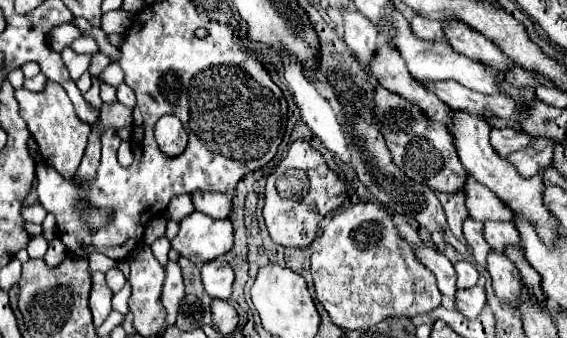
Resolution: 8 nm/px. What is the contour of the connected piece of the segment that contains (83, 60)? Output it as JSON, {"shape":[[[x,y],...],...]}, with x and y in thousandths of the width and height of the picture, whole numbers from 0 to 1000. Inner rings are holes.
{"shape":[[[120,139],[120,145],[109,151],[109,175],[113,175],[113,186],[116,186],[116,198],[120,198],[127,234],[134,240],[134,234],[155,204],[162,169],[155,169],[155,163],[138,163],[134,151],[127,151],[127,145]]]}

